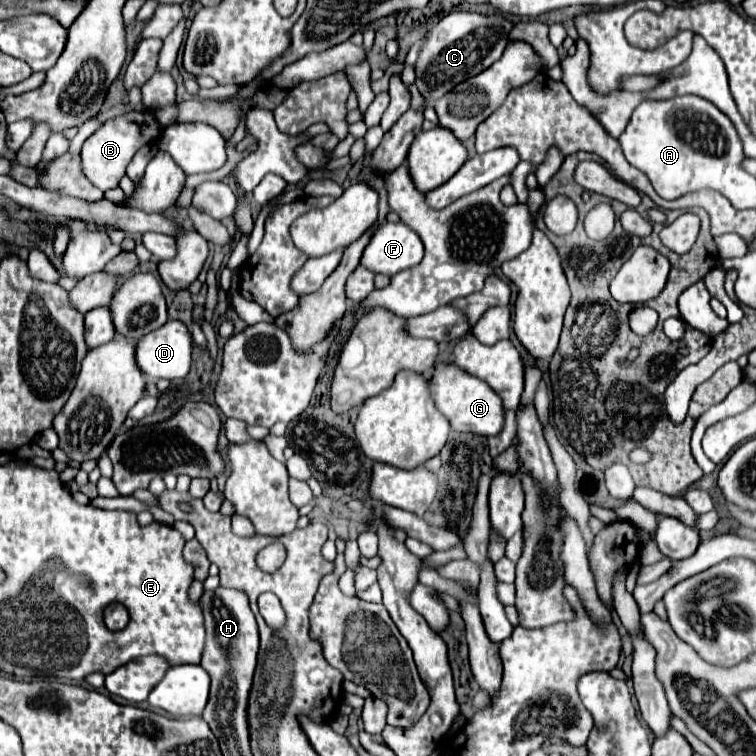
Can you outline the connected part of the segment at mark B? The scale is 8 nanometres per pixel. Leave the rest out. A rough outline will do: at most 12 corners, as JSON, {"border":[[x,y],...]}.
{"border":[[155,110],[107,120],[81,148],[83,176],[117,188],[163,126]]}

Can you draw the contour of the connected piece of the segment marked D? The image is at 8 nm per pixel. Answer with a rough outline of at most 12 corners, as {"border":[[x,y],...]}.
{"border":[[179,320],[135,344],[147,378],[185,378],[191,332]]}

